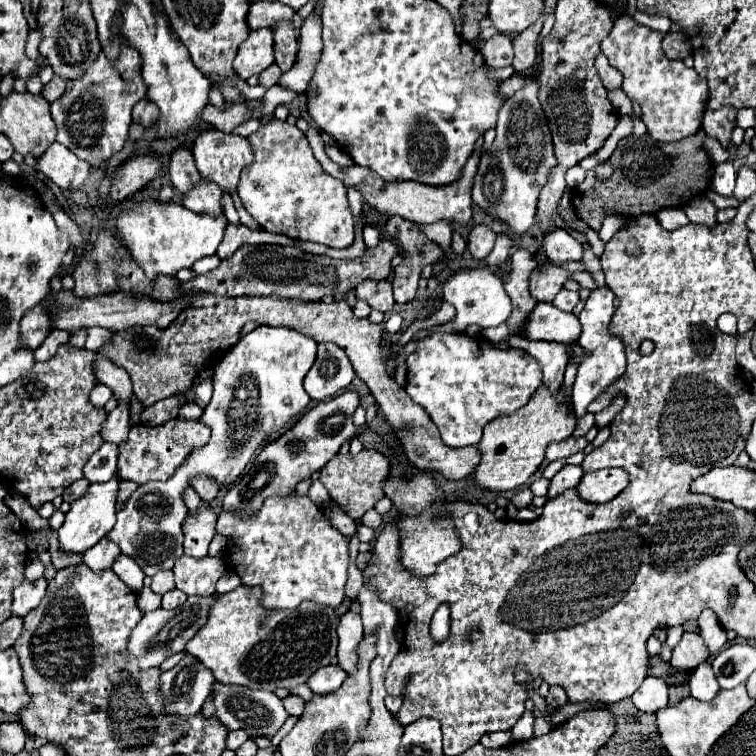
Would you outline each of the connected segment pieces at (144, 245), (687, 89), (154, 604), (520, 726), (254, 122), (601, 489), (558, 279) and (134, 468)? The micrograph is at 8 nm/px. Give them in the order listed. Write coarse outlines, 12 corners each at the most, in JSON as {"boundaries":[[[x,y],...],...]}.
{"boundaries":[[[120,204],[116,234],[144,274],[216,254],[226,220],[182,204]],[[623,14],[602,52],[654,140],[702,126],[708,86]],[[148,586],[138,592],[142,612],[160,608],[160,596]],[[524,712],[510,730],[514,740],[532,738],[532,712]],[[252,117],[233,130],[233,134],[248,137],[255,133],[260,121]],[[624,468],[582,476],[582,500],[604,504],[630,482]],[[552,262],[530,274],[536,302],[552,302],[568,278],[566,268]],[[198,420],[136,424],[120,444],[118,478],[168,480],[208,442]]]}

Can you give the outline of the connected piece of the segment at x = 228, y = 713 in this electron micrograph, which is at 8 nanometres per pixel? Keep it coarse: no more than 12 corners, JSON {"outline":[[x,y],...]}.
{"outline":[[214,682],[202,706],[230,730],[268,738],[288,718],[276,694]]}

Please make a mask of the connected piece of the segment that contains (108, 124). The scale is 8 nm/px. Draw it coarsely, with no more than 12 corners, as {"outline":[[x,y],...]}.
{"outline":[[138,52],[100,54],[50,104],[56,140],[90,166],[124,148]]}

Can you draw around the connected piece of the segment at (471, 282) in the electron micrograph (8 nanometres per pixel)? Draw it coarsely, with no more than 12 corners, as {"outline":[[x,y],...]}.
{"outline":[[486,266],[448,278],[442,298],[456,318],[440,332],[500,326],[512,312]]}

